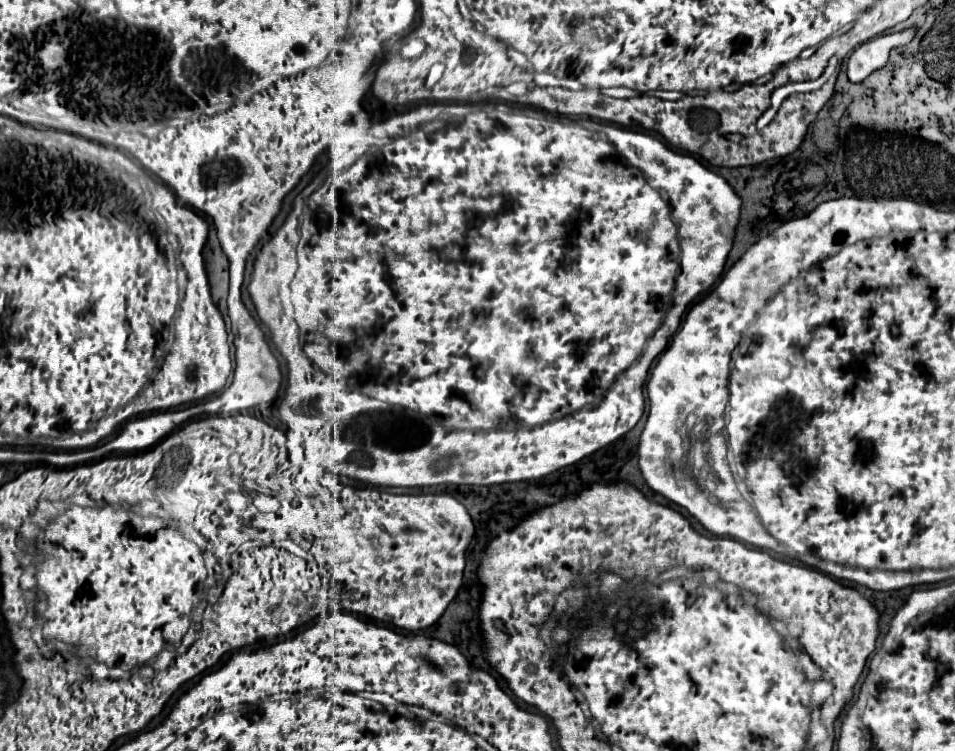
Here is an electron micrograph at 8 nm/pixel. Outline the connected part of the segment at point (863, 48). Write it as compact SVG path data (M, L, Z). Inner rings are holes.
M907 28L895 34L881 34L867 42L863 42L847 62L847 78L849 82L863 82L871 72L883 68L887 64L889 52L893 48L905 46L915 36L917 28Z

